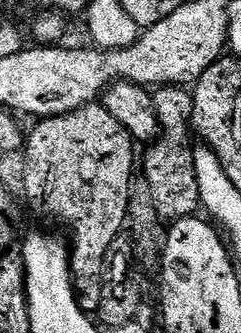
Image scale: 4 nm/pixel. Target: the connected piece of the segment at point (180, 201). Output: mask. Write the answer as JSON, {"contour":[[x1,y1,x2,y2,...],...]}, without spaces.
{"contour":[[162,85,152,93,156,118,160,123,160,133,156,140,142,153,144,181,148,184,148,197,155,216,165,223,191,217,201,208,198,195,198,175,194,171,194,144,188,136,194,130,190,124,192,93,183,85]]}

